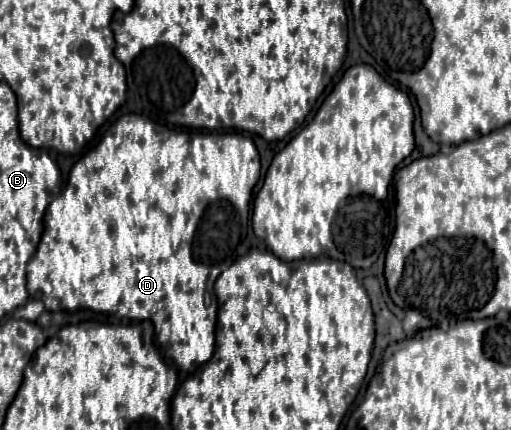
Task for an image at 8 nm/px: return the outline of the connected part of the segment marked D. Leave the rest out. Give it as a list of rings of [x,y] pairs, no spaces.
[[[123,114],[119,116],[99,138],[99,142],[81,156],[71,172],[67,186],[63,192],[47,206],[43,216],[43,234],[37,244],[37,252],[27,262],[27,292],[31,298],[41,300],[47,310],[61,310],[61,300],[65,310],[77,310],[77,308],[91,308],[95,312],[109,312],[119,318],[127,320],[151,320],[155,326],[157,340],[165,352],[167,358],[171,358],[183,372],[191,374],[197,370],[197,366],[205,364],[213,352],[215,352],[215,318],[217,318],[217,298],[213,294],[213,284],[217,276],[229,268],[241,254],[239,246],[243,244],[249,228],[249,200],[253,186],[259,180],[259,152],[255,150],[255,144],[245,134],[219,134],[219,132],[195,132],[195,130],[181,130],[171,126],[161,126],[141,114]]]

